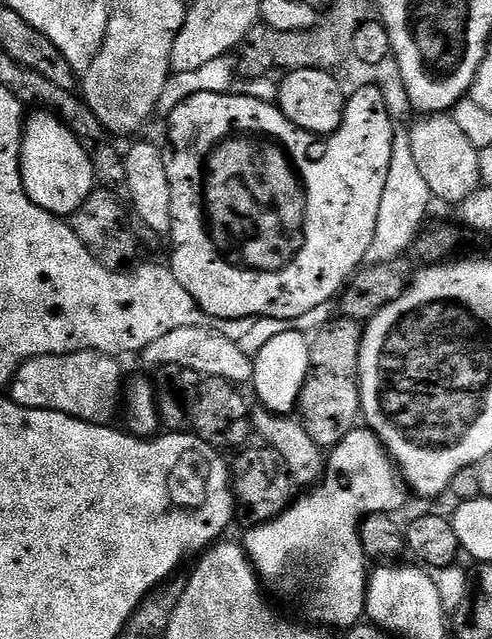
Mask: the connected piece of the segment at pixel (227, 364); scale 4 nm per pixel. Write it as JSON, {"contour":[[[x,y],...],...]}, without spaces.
{"contour":[[[185,326],[184,329],[170,328],[168,334],[162,338],[156,338],[140,354],[140,360],[151,364],[154,370],[167,364],[168,366],[184,366],[188,370],[196,370],[199,377],[209,378],[215,376],[221,380],[227,380],[235,386],[249,385],[253,378],[254,361],[248,354],[240,350],[237,339],[225,336],[217,332],[213,326]]]}

